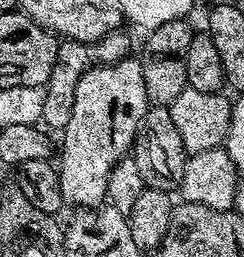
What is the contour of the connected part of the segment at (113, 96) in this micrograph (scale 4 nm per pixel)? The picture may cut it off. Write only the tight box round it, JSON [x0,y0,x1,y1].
[57,55,148,207]

